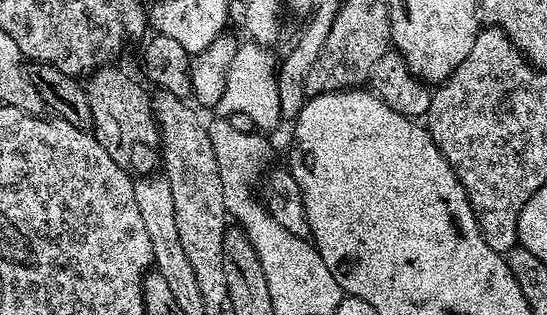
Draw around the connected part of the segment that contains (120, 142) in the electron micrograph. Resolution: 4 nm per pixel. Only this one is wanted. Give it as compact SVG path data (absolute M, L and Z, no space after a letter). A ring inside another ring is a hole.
M108 64L91 71L85 82L89 112L91 113L91 130L96 140L124 168L136 165L133 152L139 146L159 145L159 128L155 124L151 108L152 95L146 94L129 75L118 70L118 65Z

